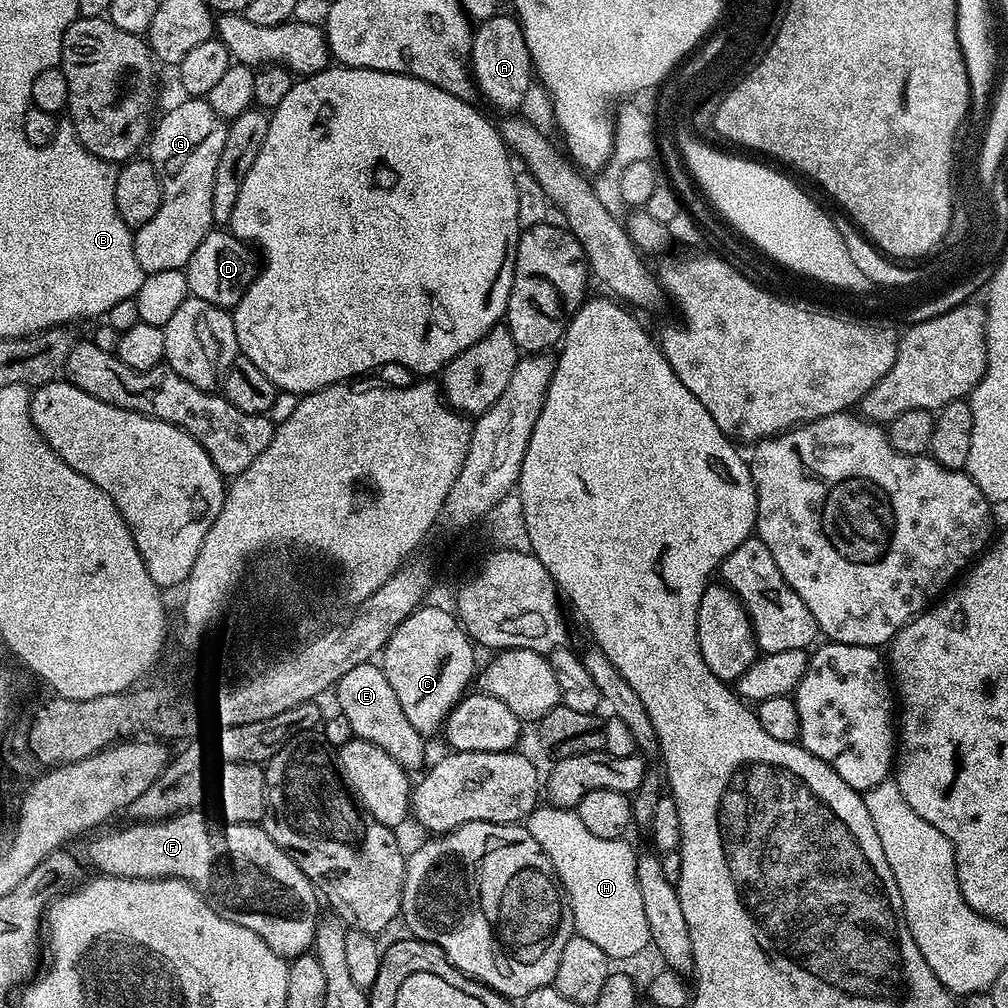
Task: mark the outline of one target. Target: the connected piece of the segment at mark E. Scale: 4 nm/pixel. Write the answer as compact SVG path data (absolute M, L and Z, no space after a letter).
M369 662L362 666L354 666L354 670L342 674L342 678L336 683L334 695L336 695L337 702L340 703L339 711L350 722L353 733L359 739L374 742L374 746L386 750L386 754L390 754L390 758L397 760L406 770L413 770L412 768L418 767L423 762L425 737L410 722L406 710L402 710L402 702L398 700L394 686L390 686L384 669L379 663Z

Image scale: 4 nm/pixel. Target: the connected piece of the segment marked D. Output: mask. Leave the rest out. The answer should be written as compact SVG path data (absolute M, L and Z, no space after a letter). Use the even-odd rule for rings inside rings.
M213 230L198 246L198 250L194 250L186 273L191 295L202 298L219 308L232 310L256 280L258 256L245 241L232 235L231 231Z

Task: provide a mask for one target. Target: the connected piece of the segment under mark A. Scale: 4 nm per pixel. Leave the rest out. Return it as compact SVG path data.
M501 14L479 21L472 34L470 67L476 91L481 97L484 95L484 100L490 107L504 112L500 114L519 113L516 111L523 106L532 84L534 88L534 73L530 50L526 50L526 38L515 15Z

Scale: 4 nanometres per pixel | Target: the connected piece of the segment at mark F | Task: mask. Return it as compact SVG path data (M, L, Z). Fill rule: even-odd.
M193 810L166 820L128 822L125 828L109 827L104 830L109 832L93 835L84 852L89 862L101 868L99 871L106 876L117 876L123 880L185 880L218 915L230 922L238 922L238 926L246 926L246 930L254 930L254 934L258 934L270 950L285 958L305 955L316 943L316 928L322 915L321 897L316 885L306 878L295 859L277 846L269 829L267 832L260 828L264 826L259 823L229 824L219 819L211 820L202 813Z

